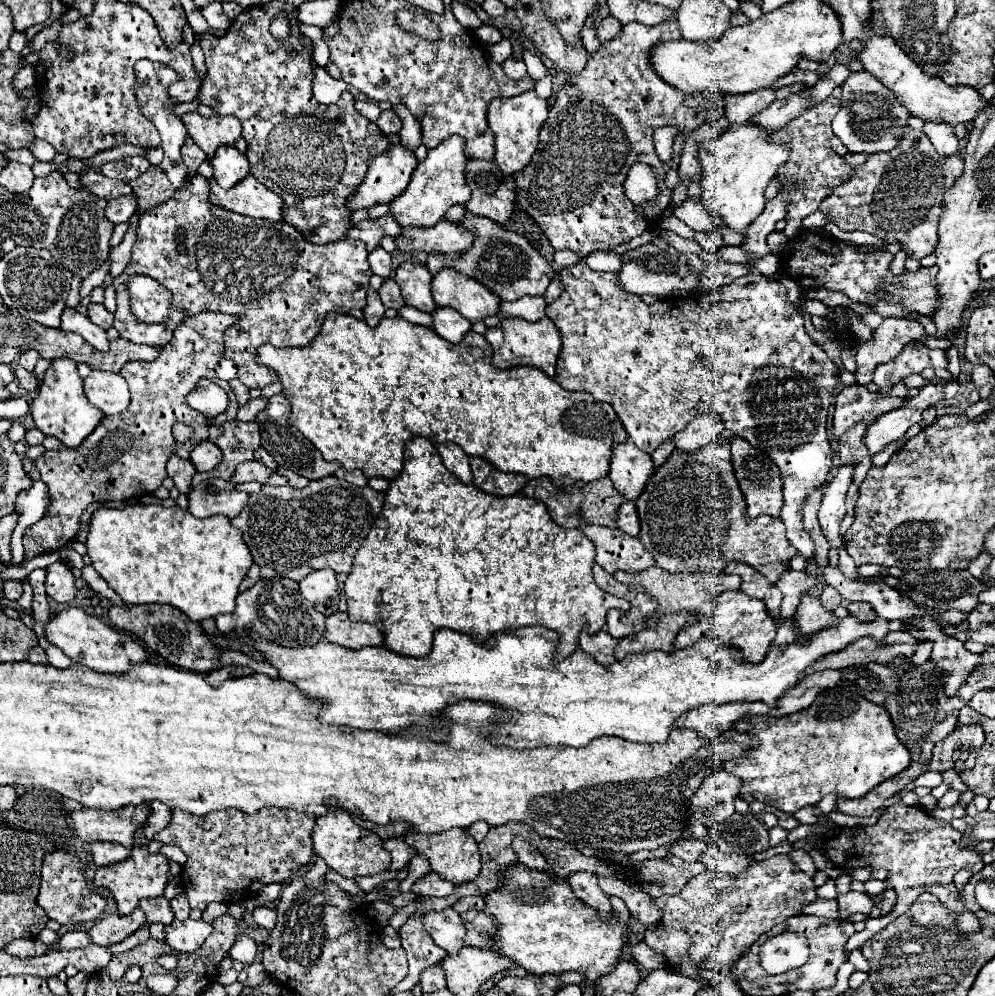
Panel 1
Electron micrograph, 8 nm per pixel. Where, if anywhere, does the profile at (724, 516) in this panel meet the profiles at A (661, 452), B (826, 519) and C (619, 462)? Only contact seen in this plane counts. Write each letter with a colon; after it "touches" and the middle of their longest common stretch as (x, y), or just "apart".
A: touches (666, 459)
B: apart
C: touches (645, 485)

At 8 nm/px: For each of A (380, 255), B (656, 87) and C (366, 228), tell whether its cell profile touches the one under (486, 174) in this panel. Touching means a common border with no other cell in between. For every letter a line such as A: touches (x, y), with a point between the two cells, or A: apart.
A: apart
B: touches (515, 194)
C: apart

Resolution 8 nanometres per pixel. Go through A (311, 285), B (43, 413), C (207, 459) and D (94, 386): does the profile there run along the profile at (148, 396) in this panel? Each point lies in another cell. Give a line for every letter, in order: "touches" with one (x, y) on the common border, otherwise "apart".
A: touches (200, 313)
B: touches (85, 436)
C: touches (194, 445)
D: touches (129, 395)

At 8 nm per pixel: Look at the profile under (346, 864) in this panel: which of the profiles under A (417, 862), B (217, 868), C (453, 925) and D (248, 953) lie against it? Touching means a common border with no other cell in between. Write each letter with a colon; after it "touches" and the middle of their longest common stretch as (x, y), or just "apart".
A: apart
B: touches (311, 838)
C: apart
D: apart

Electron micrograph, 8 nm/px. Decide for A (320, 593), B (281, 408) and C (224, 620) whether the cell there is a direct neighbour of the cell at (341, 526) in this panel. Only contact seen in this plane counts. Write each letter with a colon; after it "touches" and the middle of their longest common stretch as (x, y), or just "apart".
A: touches (319, 569)
B: touches (320, 477)
C: touches (281, 577)

